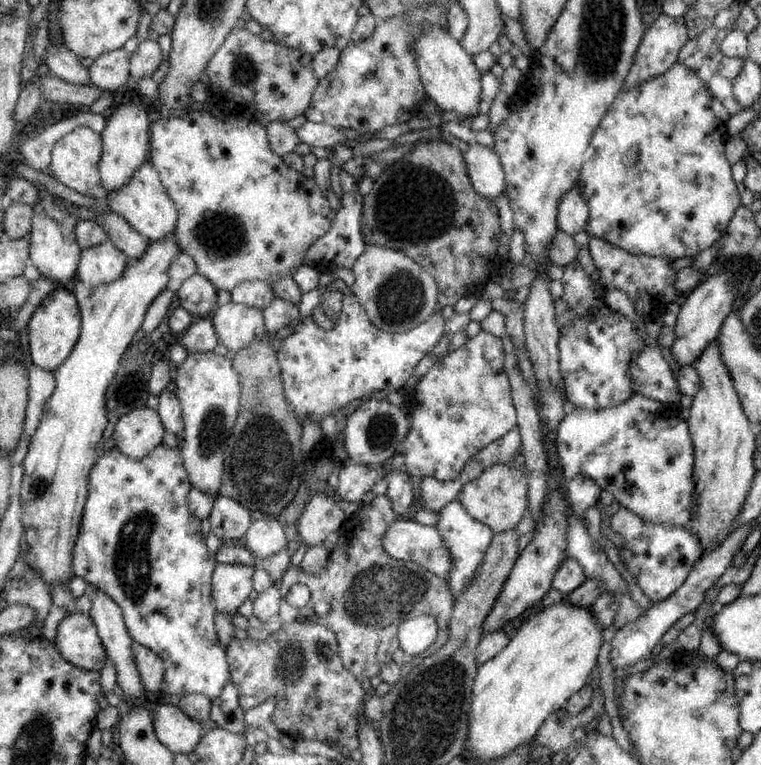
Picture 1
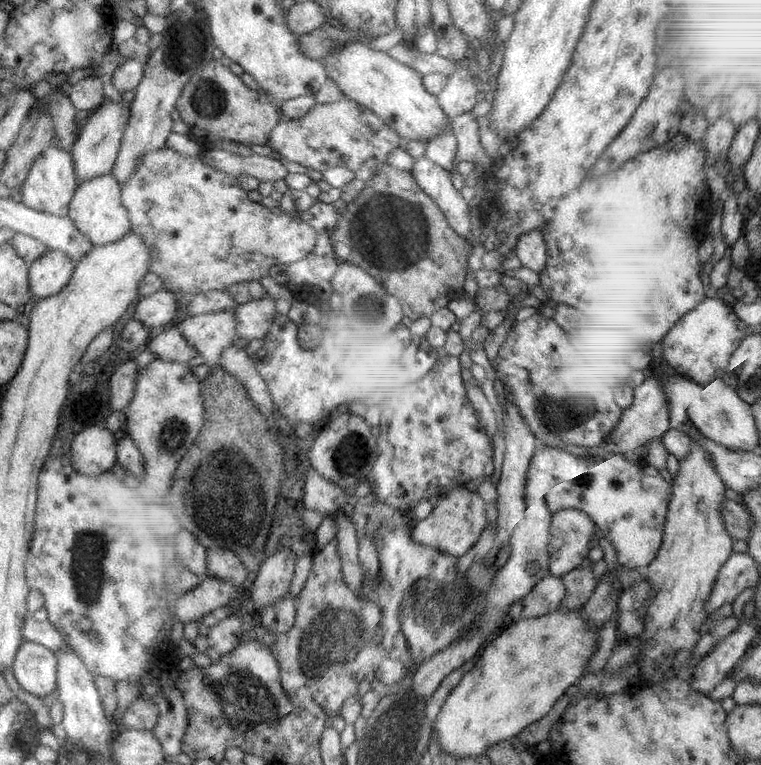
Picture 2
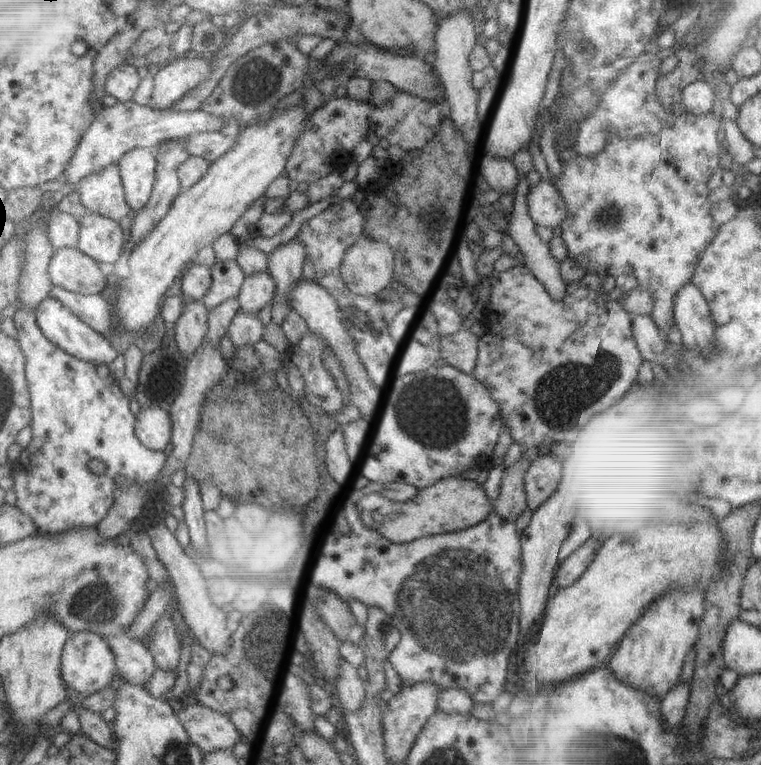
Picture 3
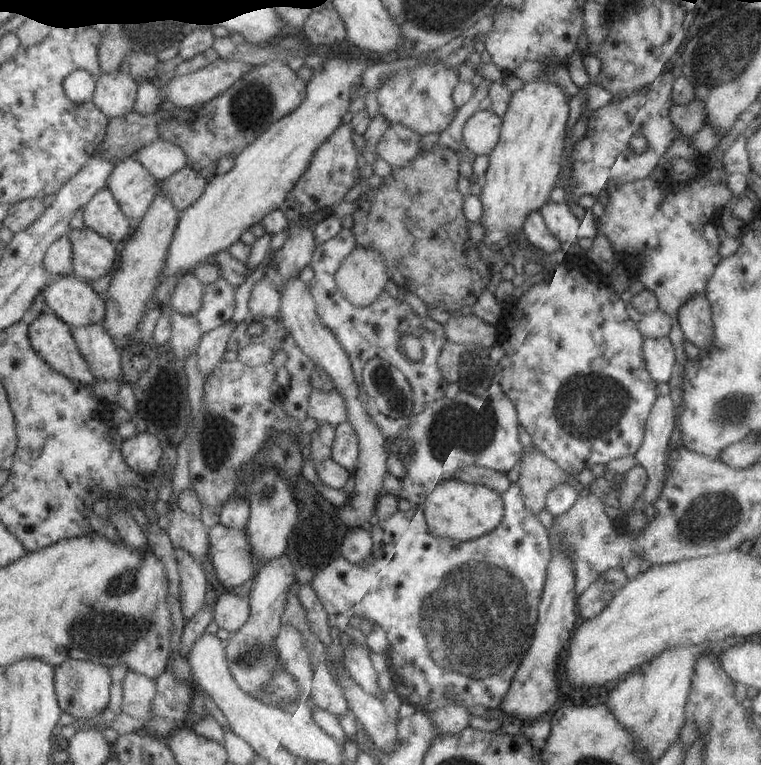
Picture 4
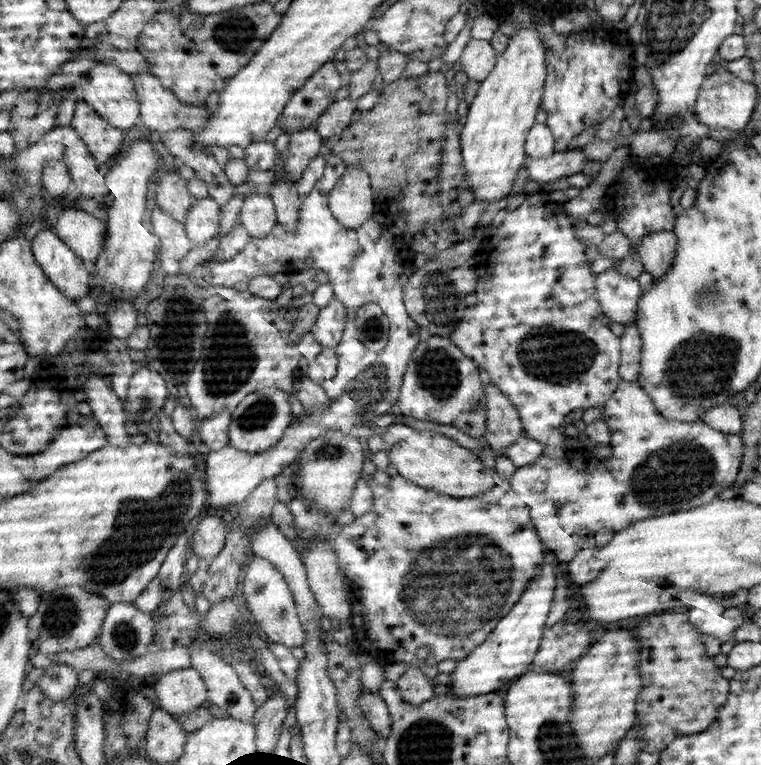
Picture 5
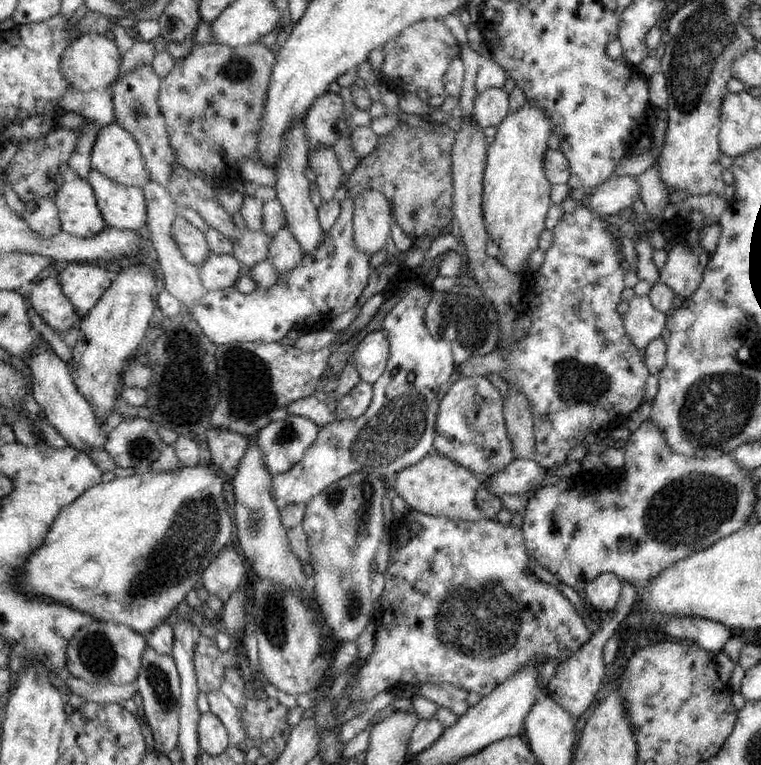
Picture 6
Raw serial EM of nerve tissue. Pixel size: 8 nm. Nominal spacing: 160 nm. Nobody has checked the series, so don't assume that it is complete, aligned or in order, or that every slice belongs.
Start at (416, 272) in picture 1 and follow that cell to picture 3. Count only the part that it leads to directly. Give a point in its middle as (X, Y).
(369, 267)

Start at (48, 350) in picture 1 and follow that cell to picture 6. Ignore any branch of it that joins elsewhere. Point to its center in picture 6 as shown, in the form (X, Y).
(55, 308)

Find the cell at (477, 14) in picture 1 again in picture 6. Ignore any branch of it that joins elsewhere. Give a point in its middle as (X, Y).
(491, 107)

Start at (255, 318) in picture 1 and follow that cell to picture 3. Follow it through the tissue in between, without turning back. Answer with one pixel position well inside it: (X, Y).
(259, 289)

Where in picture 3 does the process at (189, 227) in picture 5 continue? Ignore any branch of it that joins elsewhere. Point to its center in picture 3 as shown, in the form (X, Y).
(229, 277)

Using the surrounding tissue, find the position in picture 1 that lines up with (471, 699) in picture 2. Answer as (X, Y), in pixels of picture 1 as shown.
(513, 672)

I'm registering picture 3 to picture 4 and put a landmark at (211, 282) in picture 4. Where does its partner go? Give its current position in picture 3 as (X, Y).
(215, 256)

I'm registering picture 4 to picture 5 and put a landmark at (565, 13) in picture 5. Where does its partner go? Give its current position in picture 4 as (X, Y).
(578, 87)

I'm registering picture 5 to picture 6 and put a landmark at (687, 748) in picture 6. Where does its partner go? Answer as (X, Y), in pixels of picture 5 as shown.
(674, 712)

